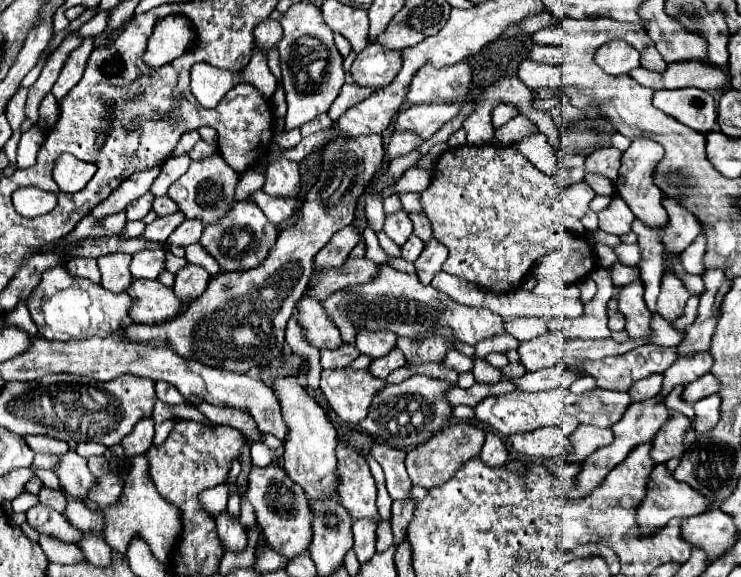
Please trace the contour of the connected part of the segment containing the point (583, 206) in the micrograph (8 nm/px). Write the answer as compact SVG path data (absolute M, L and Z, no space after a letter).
M575 183L567 189L563 189L559 195L563 211L569 215L575 215L579 219L589 211L589 201L593 197L595 197L595 193L587 183Z

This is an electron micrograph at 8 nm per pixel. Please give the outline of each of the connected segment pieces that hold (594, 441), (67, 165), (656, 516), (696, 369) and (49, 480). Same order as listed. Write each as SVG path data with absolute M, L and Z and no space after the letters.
M579 425L575 429L575 433L571 435L571 445L573 445L573 453L567 455L567 461L575 461L581 463L585 461L595 449L603 447L603 445L611 445L613 441L613 433L611 429L599 429L593 425Z
M65 153L55 163L53 179L61 191L81 191L93 179L95 171L95 163L81 161L70 153Z
M659 463L655 465L651 477L649 477L649 483L647 483L647 493L643 497L643 501L637 509L637 525L639 525L639 537L649 537L649 535L655 535L657 531L661 531L669 519L675 519L675 517L693 517L693 515L699 515L699 513L705 513L709 509L707 501L703 501L703 497L699 497L699 493L695 493L695 489L691 489L687 483L681 483L677 481L665 463Z
M699 353L695 357L687 357L687 361L675 361L665 373L663 373L663 389L659 391L659 397L665 399L669 395L669 391L681 383L687 385L695 379L699 379L701 375L709 373L713 361L709 353Z
M31 467L33 469L33 473L43 481L43 485L47 485L47 487L51 487L51 489L59 489L59 479L55 477L55 473L51 471L51 469L39 469L39 467Z

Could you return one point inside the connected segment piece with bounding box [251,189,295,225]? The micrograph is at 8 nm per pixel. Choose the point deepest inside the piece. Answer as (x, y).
(276, 209)

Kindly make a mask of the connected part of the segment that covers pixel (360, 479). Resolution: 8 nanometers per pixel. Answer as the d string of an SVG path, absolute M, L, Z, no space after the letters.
M339 441L337 445L337 459L339 459L339 465L337 465L337 475L341 477L339 481L339 503L349 511L349 515L353 519L371 519L371 521L379 521L379 513L377 513L377 507L375 507L375 499L377 499L377 487L375 487L375 479L371 477L371 471L369 471L369 465L367 461L355 453L355 449L347 447L343 441Z

